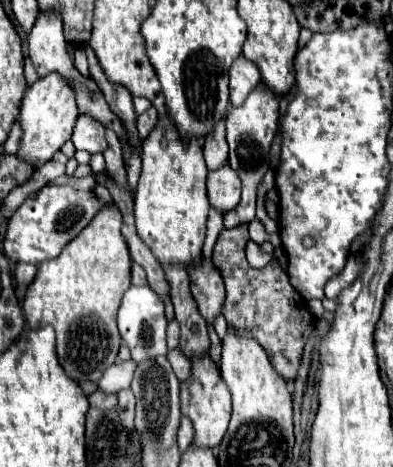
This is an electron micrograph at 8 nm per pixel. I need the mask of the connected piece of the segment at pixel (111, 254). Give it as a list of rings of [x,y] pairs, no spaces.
[[[103,205],[101,213],[97,213],[97,217],[89,223],[89,229],[85,229],[85,233],[79,233],[73,241],[69,241],[59,257],[45,261],[45,265],[39,265],[39,271],[23,299],[23,315],[31,329],[53,325],[57,333],[59,363],[75,381],[99,381],[105,369],[115,363],[121,345],[121,335],[117,331],[115,319],[121,297],[131,287],[131,257],[121,235],[121,223],[123,221],[119,209],[115,205]]]

